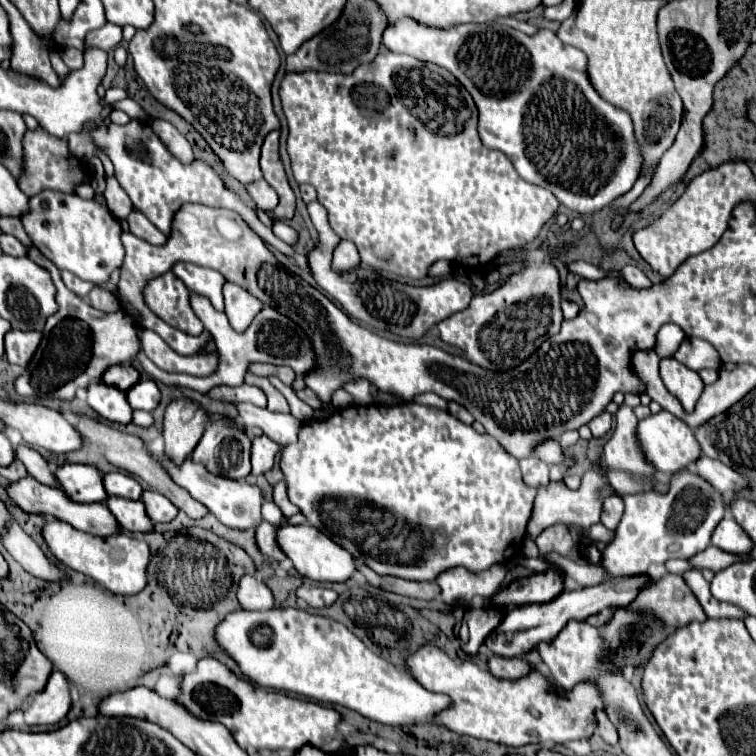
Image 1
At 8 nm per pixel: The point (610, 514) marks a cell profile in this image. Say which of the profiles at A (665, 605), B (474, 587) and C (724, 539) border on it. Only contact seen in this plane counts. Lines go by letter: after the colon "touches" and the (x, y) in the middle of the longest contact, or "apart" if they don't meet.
A: apart
B: apart
C: apart

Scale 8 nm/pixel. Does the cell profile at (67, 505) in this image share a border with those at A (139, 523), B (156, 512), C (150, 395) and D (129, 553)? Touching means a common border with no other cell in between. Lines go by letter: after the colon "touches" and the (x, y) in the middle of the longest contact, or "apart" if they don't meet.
A: touches (113, 515)
B: apart
C: apart
D: touches (81, 530)

